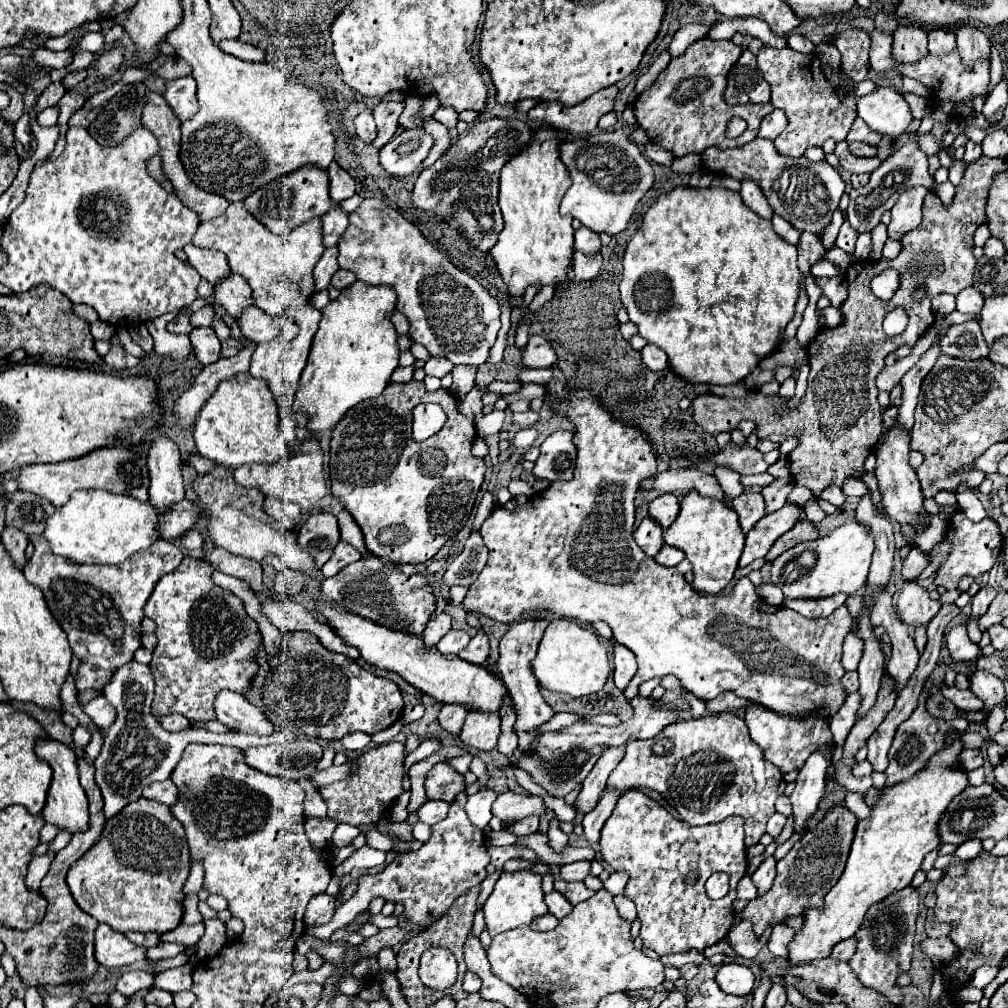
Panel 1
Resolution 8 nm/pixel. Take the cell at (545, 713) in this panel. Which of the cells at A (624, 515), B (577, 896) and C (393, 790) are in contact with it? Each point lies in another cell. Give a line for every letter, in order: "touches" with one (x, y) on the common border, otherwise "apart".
A: touches (518, 621)
B: apart
C: apart

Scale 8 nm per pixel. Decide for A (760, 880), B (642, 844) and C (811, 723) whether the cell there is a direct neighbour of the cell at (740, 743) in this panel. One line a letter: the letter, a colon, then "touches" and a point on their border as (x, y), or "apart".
A: apart
B: touches (720, 821)
C: touches (759, 746)

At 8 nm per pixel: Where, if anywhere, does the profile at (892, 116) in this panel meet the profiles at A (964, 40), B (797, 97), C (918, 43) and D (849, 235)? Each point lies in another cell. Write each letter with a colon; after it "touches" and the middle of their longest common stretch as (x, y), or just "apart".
A: apart
B: touches (856, 107)
C: apart
D: apart

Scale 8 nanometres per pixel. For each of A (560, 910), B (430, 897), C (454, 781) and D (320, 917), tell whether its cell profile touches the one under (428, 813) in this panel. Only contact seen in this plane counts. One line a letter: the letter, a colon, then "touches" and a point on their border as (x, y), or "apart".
A: apart
B: touches (444, 817)
C: touches (439, 799)
D: apart

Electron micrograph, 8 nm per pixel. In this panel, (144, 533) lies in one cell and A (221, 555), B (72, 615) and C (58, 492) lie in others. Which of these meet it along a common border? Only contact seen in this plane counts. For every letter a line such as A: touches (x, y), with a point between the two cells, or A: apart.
A: apart
B: touches (93, 564)
C: touches (107, 491)

